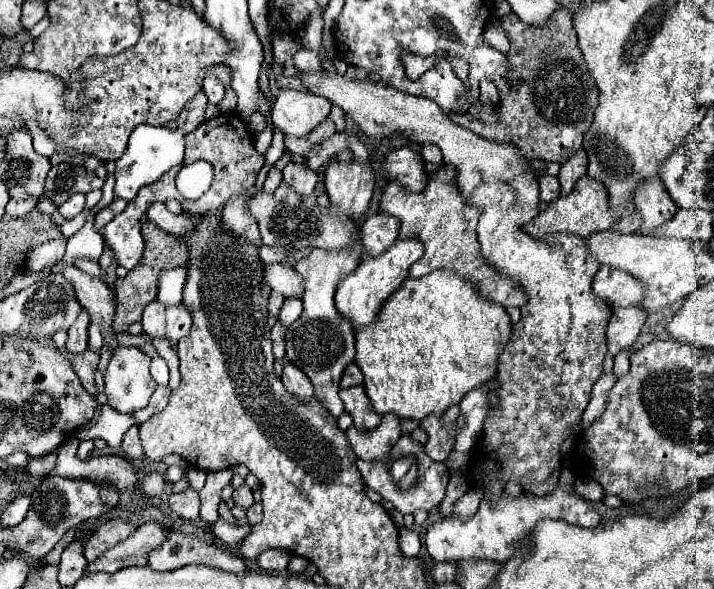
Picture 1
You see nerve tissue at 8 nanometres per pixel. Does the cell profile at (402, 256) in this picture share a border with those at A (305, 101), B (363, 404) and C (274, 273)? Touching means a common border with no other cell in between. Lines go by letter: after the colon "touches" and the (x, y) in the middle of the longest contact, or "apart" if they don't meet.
A: apart
B: apart
C: apart

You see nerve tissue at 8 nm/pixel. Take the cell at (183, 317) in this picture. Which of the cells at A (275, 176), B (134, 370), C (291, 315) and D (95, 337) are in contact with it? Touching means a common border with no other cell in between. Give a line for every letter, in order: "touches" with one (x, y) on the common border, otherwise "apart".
A: apart
B: apart
C: apart
D: apart

